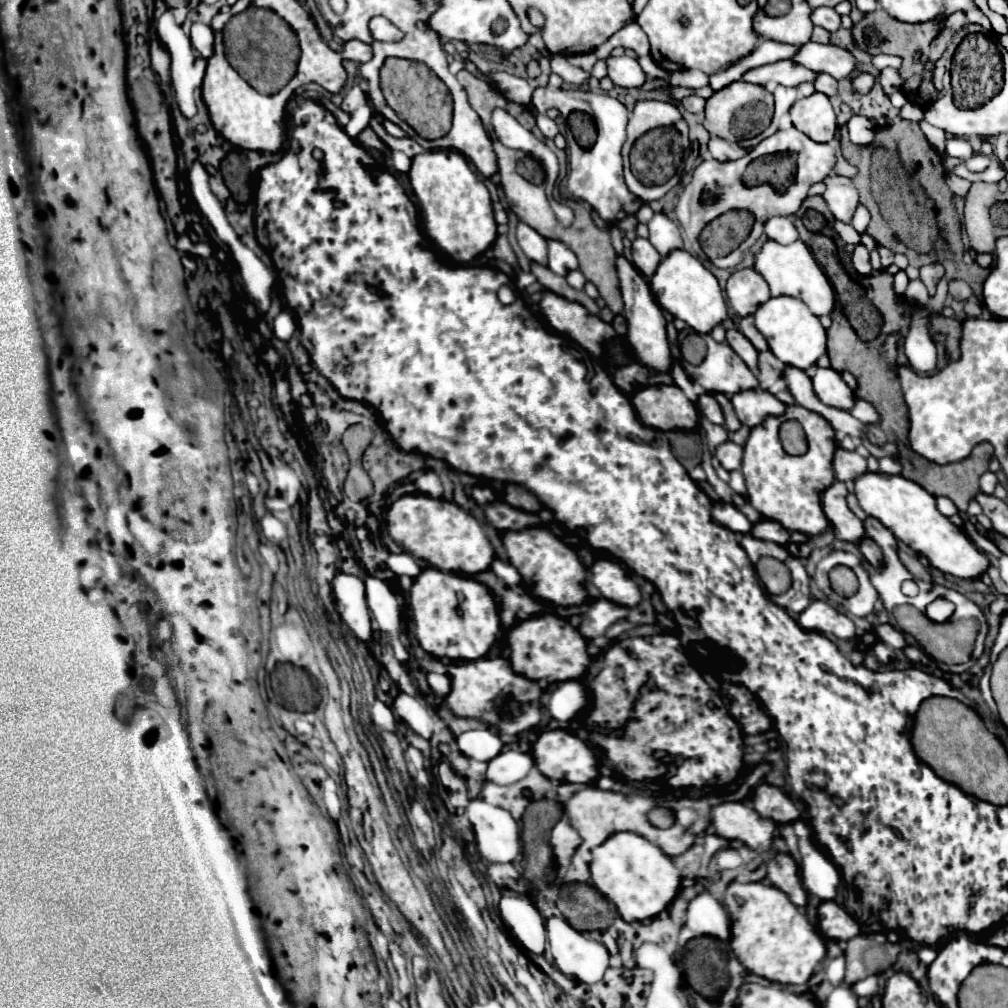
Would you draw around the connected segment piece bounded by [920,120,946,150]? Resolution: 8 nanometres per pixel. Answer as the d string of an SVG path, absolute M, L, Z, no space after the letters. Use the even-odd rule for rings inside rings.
M926 120L920 122L920 128L922 128L922 132L926 134L928 142L930 142L936 150L944 150L944 146L946 146L946 134L944 134L940 128L930 126Z

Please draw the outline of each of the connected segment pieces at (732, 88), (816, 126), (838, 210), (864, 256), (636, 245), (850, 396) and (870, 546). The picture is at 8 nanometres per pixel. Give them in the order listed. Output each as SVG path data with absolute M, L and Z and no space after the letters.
M738 80L738 82L732 82L730 86L714 92L714 96L708 98L704 128L710 134L720 136L724 140L740 142L740 140L754 138L754 136L762 134L770 126L772 114L774 114L774 98L772 98L772 94L764 86Z
M814 92L790 108L792 124L814 142L830 142L836 134L836 114L826 94Z
M832 174L824 180L824 184L826 192L822 194L822 198L826 200L834 218L844 224L852 224L852 216L858 206L858 190L854 188L852 180L846 176Z
M862 244L856 246L856 250L854 250L854 254L852 254L852 264L854 264L854 268L858 270L858 274L862 274L862 276L870 276L870 274L874 272L872 266L870 266L868 250L866 250L866 246L862 246Z
M636 238L632 242L632 262L646 278L652 276L652 272L656 272L656 264L660 264L660 260L662 256L656 252L656 248L648 240Z
M818 368L818 372L812 378L812 382L814 382L816 396L824 404L840 408L840 410L852 410L852 406L856 402L856 394L842 380L842 376L836 370L832 370L832 368Z
M864 538L858 546L860 546L860 552L864 554L864 558L866 558L874 568L880 568L880 566L884 564L884 556L882 556L882 552L880 552L880 546L878 546L874 540Z

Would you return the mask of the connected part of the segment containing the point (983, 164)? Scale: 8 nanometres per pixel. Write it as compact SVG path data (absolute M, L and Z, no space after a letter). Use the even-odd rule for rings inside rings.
M974 154L970 160L964 162L970 172L984 172L990 166L990 158L984 154Z

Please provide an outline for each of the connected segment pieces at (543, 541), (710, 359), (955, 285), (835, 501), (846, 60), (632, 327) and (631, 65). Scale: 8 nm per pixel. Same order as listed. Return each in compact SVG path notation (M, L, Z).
M530 526L524 530L508 530L502 534L502 542L510 564L520 572L528 590L556 606L578 606L586 602L586 568L580 564L576 552L556 538L548 528Z
M710 334L702 336L706 342L706 358L696 368L684 368L686 374L710 394L736 394L758 388L760 382L740 356L728 346L718 344Z
M950 280L950 294L954 300L968 300L972 296L972 288L962 280Z
M834 482L828 490L822 492L822 506L824 514L832 526L834 538L844 540L844 542L860 542L860 536L866 536L862 520L854 516L854 512L846 504L846 484L844 482Z
M806 42L800 46L800 52L794 56L794 62L804 64L814 72L826 72L836 80L848 78L854 70L858 70L858 64L852 52L838 48L834 44Z
M618 256L616 266L618 266L618 278L620 278L620 288L622 288L622 298L624 298L624 318L628 322L628 342L632 344L640 364L656 372L668 372L672 366L672 354L670 354L670 344L666 336L666 320L662 316L662 310L654 302L652 292L648 290L648 284L642 278L642 274L624 256Z
M608 56L606 64L608 64L608 78L614 82L614 86L640 88L644 84L644 80L646 80L644 70L640 68L638 60L634 60L634 58Z

